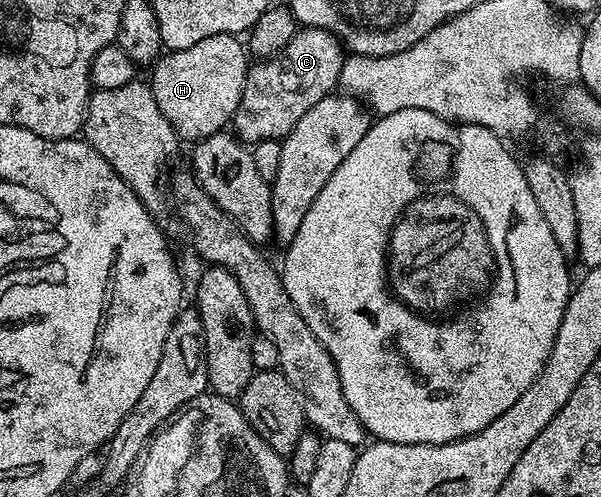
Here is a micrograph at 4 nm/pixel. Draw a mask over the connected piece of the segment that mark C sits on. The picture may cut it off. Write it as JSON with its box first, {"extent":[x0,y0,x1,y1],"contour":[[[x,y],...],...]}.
{"extent":[234,26,345,144],"contour":[[[310,26],[297,32],[290,40],[290,44],[286,44],[286,48],[282,48],[282,52],[278,52],[273,58],[257,61],[249,69],[242,88],[242,100],[236,109],[234,119],[236,137],[245,144],[284,139],[292,131],[294,124],[298,124],[298,120],[302,120],[302,116],[306,116],[306,112],[310,112],[310,108],[318,104],[318,100],[322,100],[337,89],[345,57],[345,47],[336,35],[331,34],[329,30]]]}

